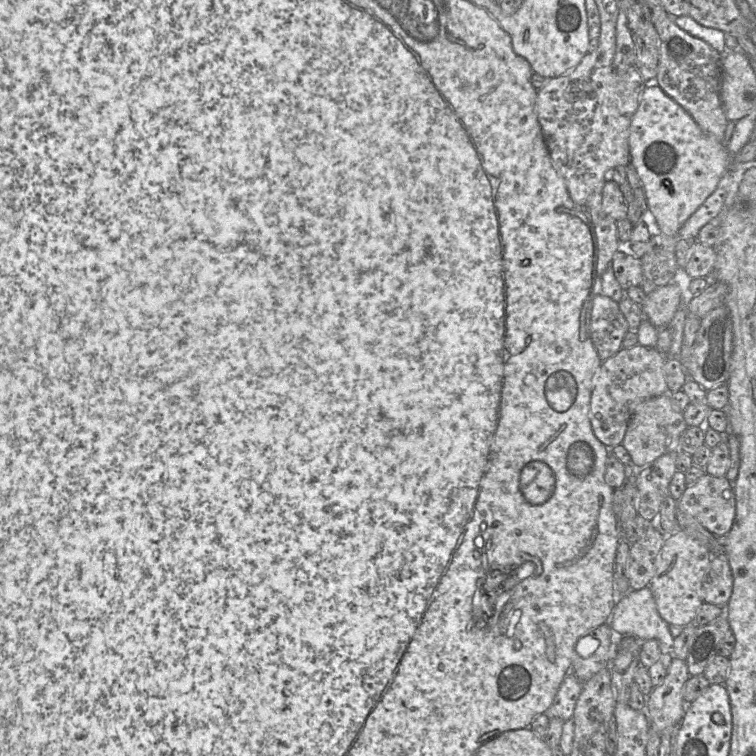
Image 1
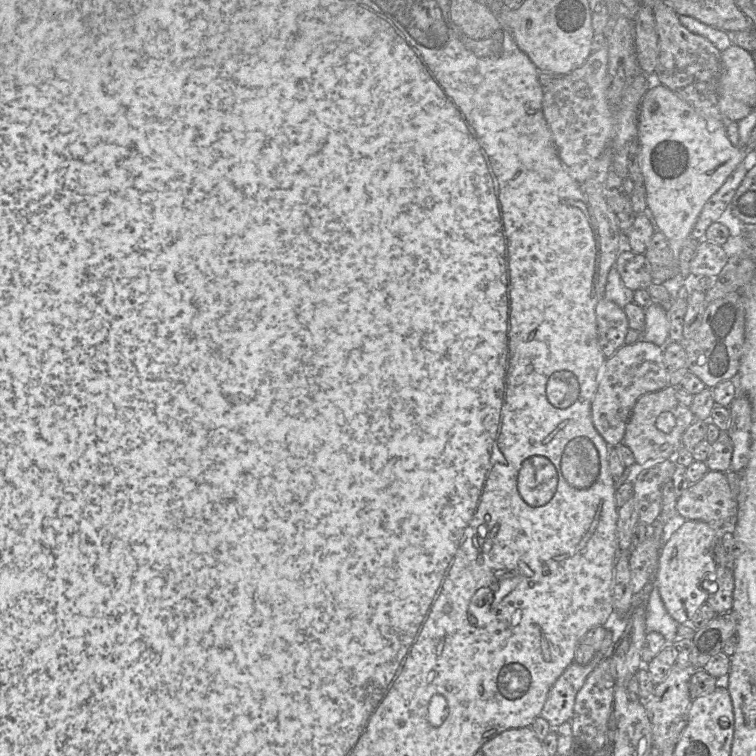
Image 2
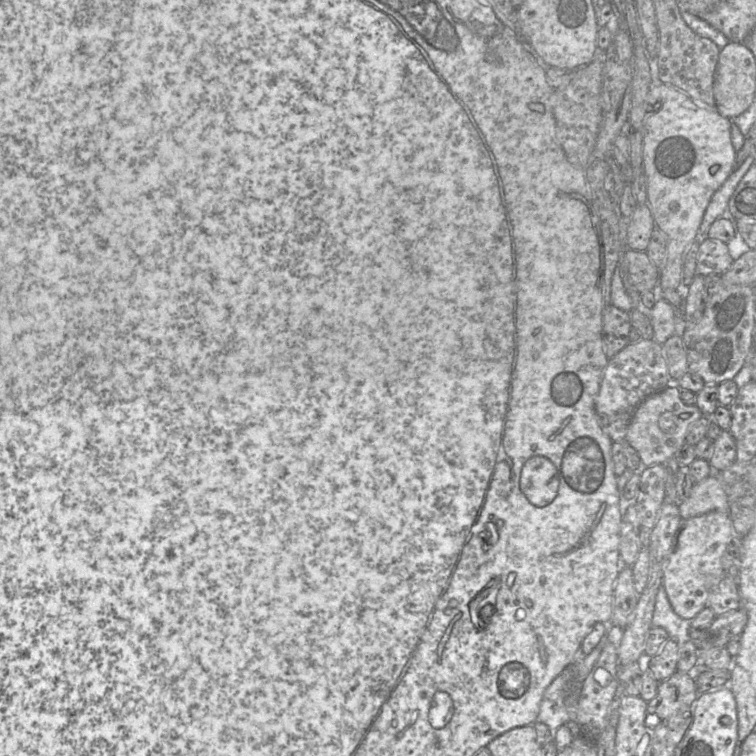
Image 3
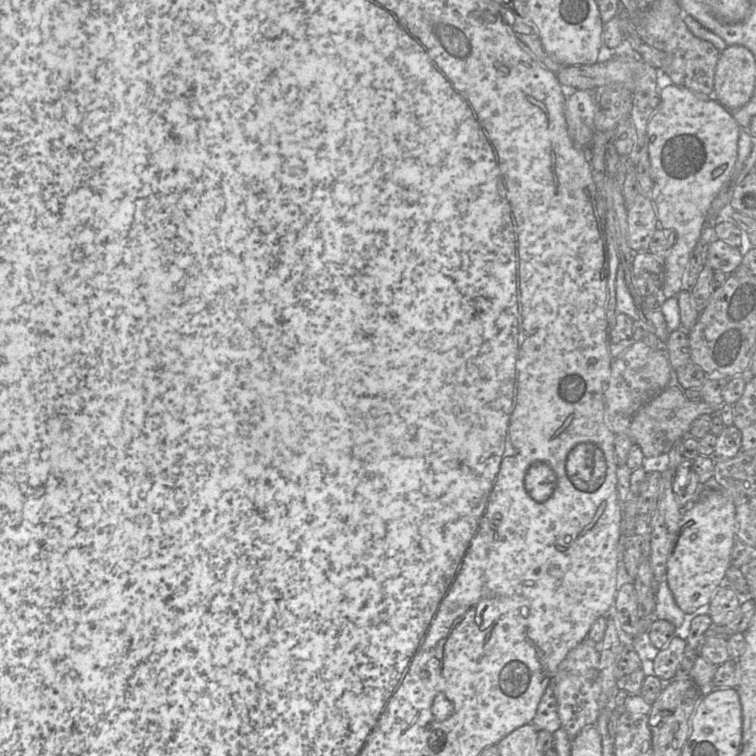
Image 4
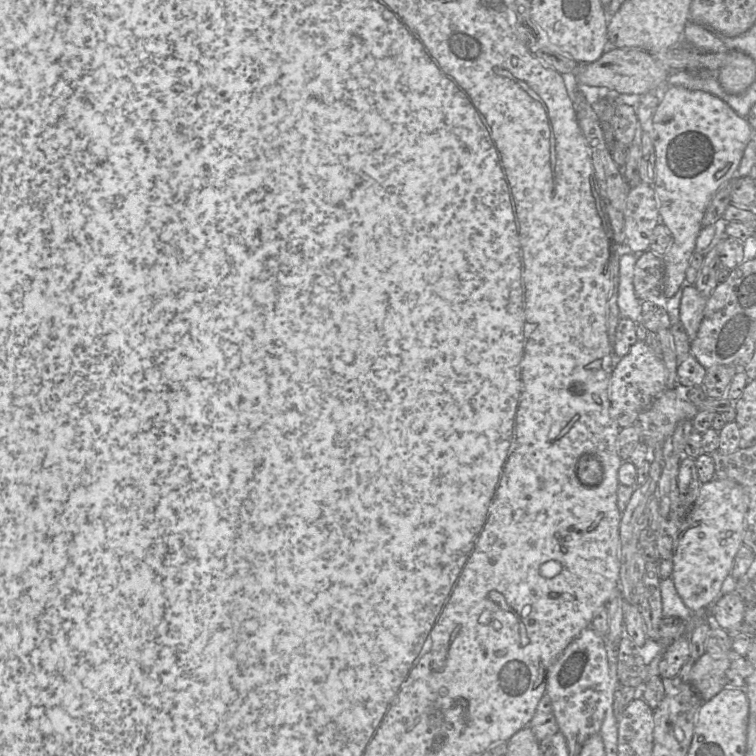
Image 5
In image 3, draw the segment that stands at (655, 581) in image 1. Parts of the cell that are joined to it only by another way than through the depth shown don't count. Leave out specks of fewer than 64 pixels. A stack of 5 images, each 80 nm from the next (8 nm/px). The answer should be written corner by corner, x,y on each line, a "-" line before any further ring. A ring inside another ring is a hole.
711,511
681,521
671,544
664,568
662,586
676,614
692,620
706,607
709,594
725,576
722,557
734,536
729,513

